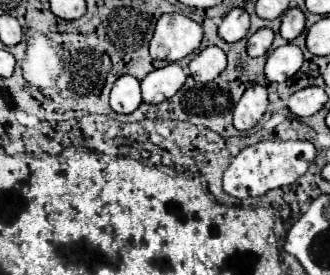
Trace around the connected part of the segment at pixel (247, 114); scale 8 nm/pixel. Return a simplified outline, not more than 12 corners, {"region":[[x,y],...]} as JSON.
{"region":[[250,86],[234,108],[234,128],[250,130],[268,106],[264,86]]}

